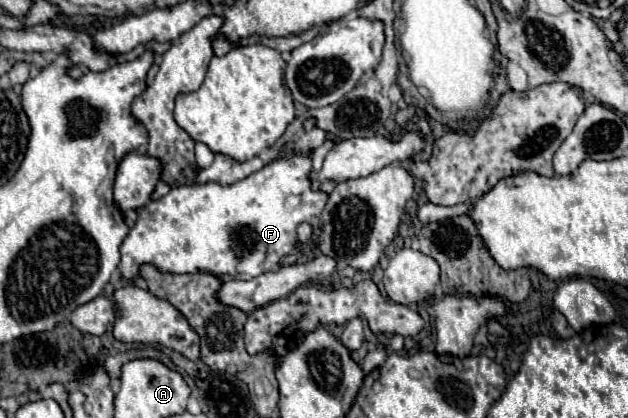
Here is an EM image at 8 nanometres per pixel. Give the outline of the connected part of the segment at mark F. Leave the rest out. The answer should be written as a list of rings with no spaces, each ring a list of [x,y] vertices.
[[[283,149],[263,169],[233,185],[193,183],[173,187],[165,197],[149,201],[145,207],[137,209],[139,219],[121,245],[121,275],[125,279],[133,279],[143,263],[155,263],[161,271],[169,273],[205,271],[217,277],[231,275],[233,279],[253,279],[261,273],[277,271],[279,259],[297,247],[297,225],[305,221],[313,227],[315,233],[319,233],[323,225],[321,211],[329,195],[311,189],[311,171],[311,153],[295,153],[293,149]]]

